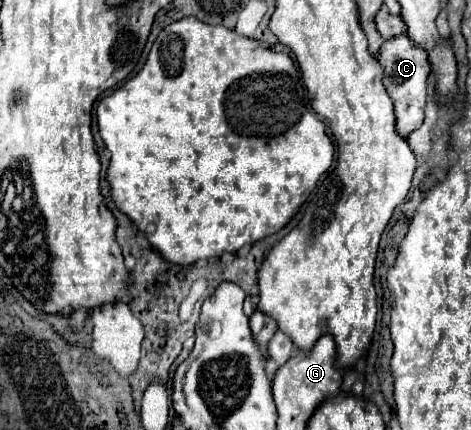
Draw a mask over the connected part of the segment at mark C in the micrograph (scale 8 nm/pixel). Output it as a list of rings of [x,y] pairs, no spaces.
[[[401,34],[397,38],[387,40],[379,50],[381,66],[385,68],[385,88],[395,104],[395,116],[397,116],[397,132],[407,138],[413,130],[417,130],[425,120],[425,104],[427,104],[427,56],[413,46],[407,34]]]

